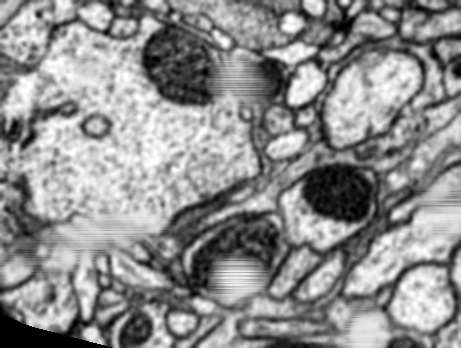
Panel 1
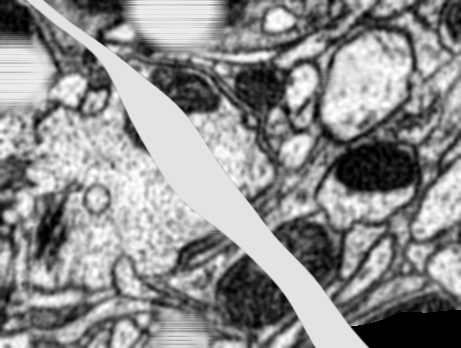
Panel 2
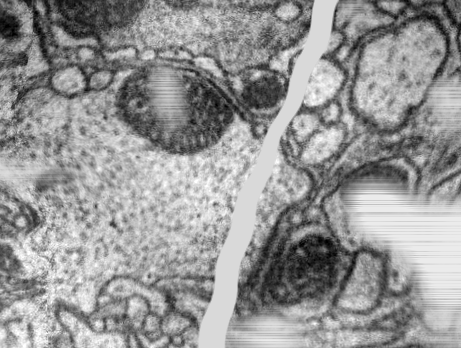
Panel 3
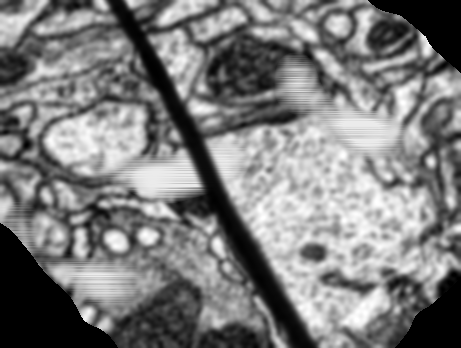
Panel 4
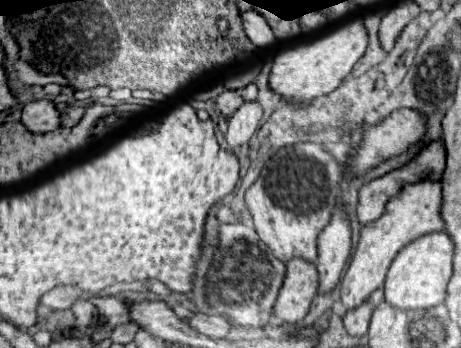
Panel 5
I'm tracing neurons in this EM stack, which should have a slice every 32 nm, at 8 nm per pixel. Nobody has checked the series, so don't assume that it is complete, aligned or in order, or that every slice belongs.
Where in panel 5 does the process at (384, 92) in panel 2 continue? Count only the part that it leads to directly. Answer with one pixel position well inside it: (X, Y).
(313, 59)

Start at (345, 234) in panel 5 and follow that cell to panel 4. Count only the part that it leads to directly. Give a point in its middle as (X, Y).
(196, 3)

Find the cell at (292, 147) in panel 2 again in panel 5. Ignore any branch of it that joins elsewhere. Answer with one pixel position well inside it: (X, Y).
(243, 125)

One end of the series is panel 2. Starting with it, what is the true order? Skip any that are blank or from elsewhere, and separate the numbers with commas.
2, 1, 4, 3, 5

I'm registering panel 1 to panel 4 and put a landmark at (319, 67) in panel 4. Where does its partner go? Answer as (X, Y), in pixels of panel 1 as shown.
(180, 279)

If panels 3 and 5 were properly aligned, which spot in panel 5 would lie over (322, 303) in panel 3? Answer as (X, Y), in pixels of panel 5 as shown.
(264, 312)

